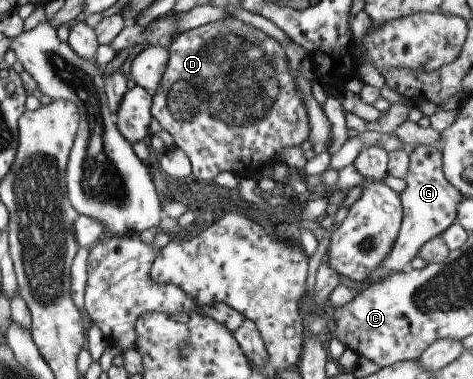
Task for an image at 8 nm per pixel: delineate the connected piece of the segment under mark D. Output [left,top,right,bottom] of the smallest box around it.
[151,17,310,184]

